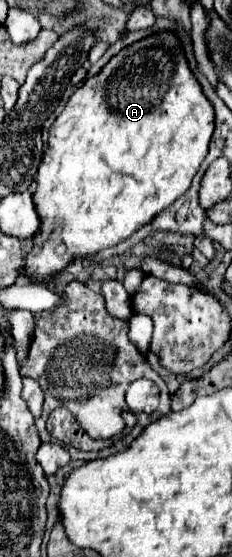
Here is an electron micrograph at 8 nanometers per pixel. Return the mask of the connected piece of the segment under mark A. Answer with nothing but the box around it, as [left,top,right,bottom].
[25,30,215,278]

